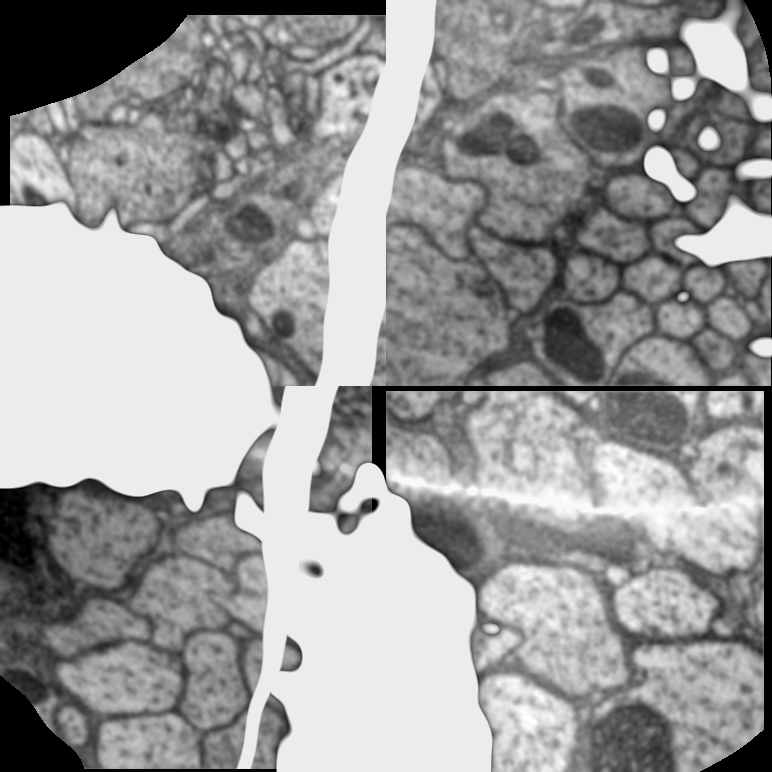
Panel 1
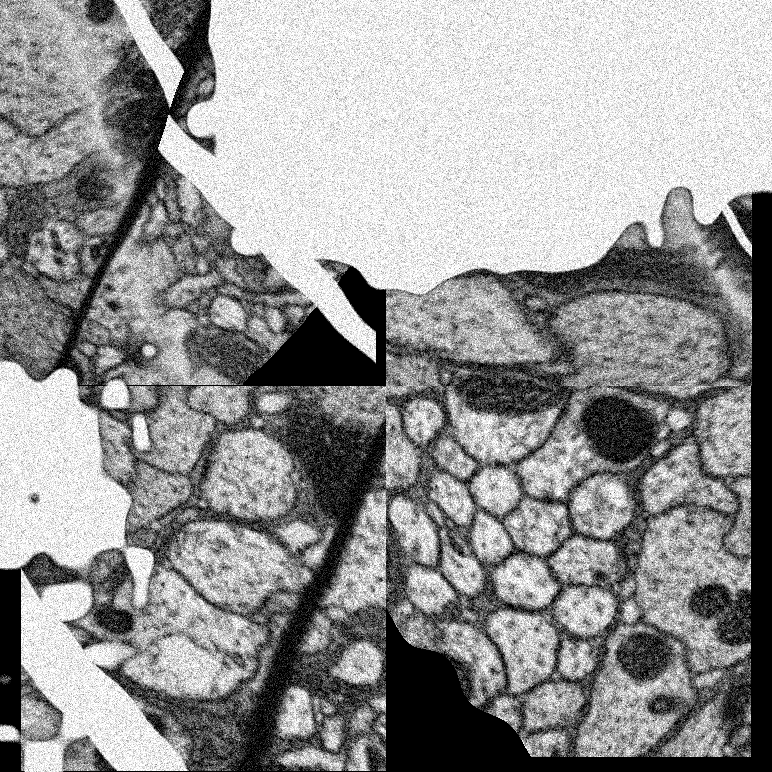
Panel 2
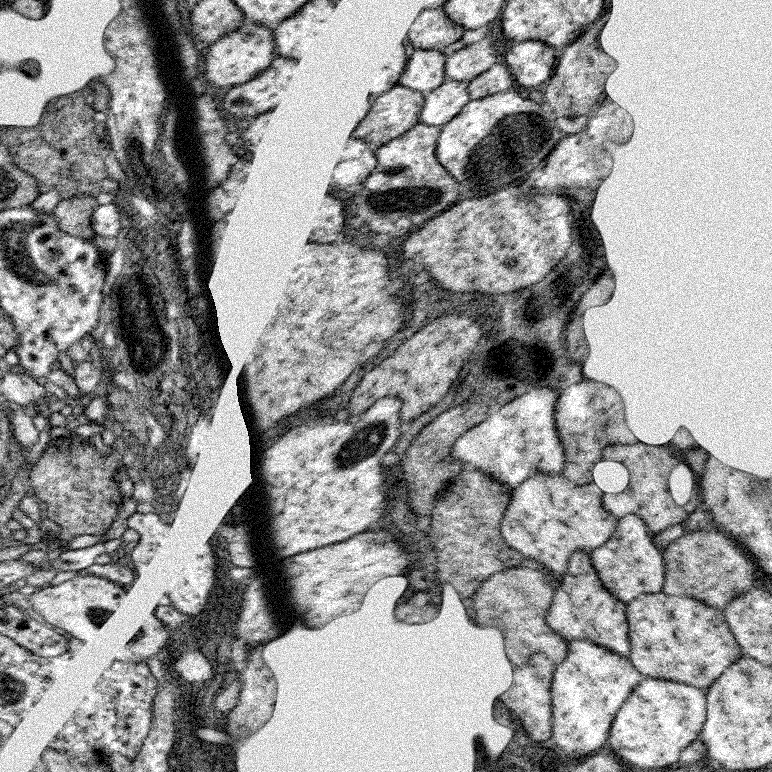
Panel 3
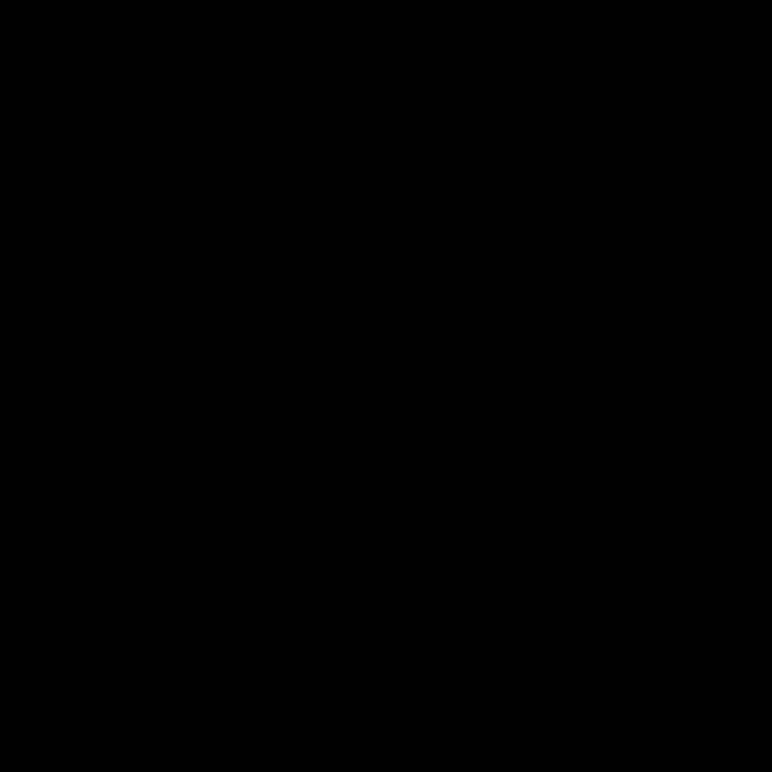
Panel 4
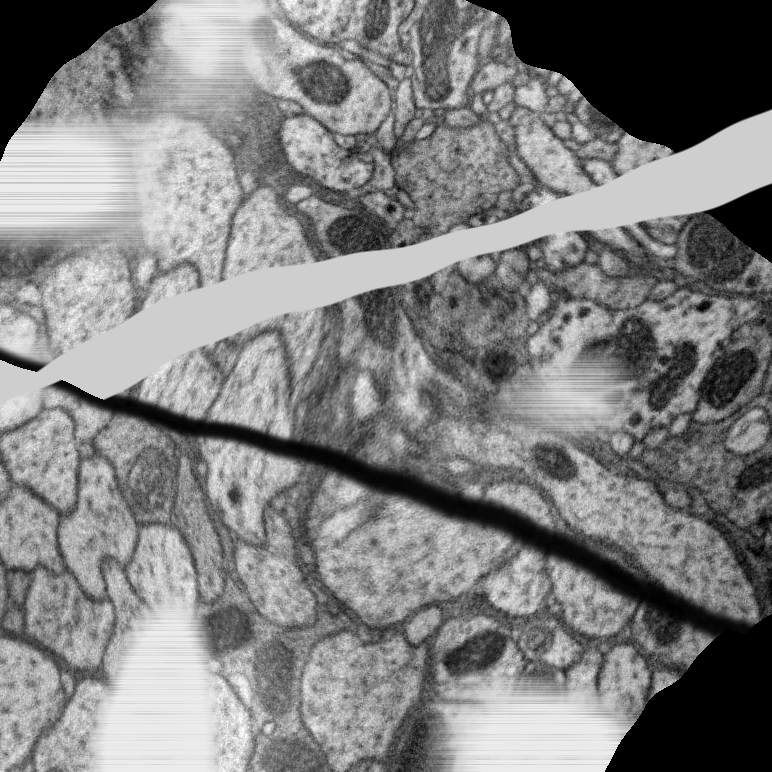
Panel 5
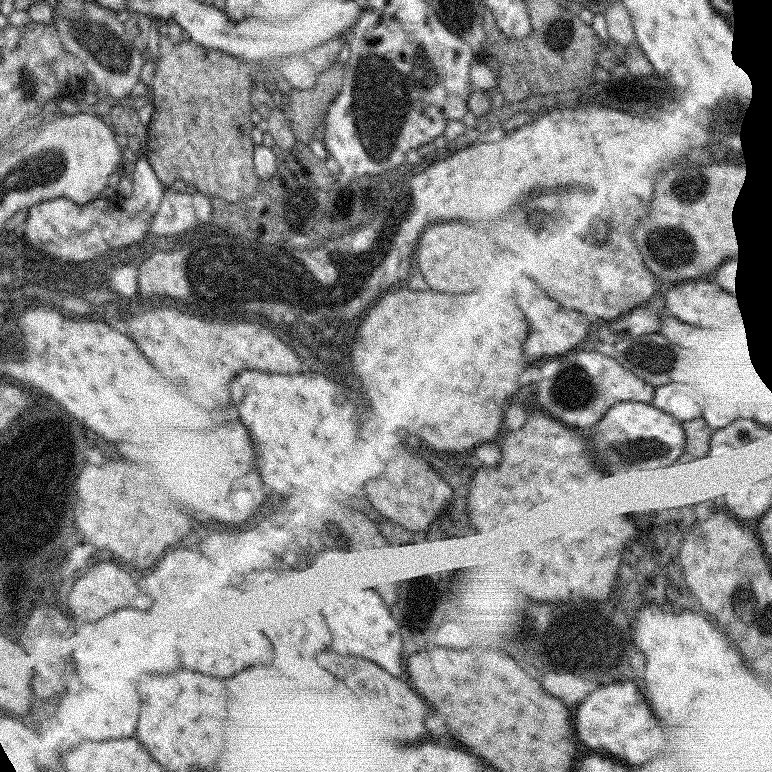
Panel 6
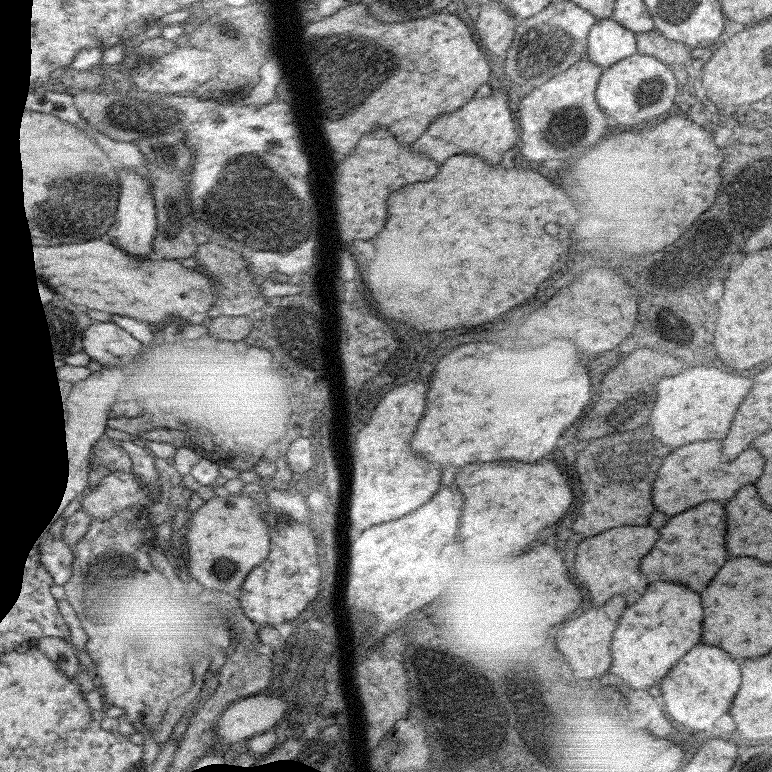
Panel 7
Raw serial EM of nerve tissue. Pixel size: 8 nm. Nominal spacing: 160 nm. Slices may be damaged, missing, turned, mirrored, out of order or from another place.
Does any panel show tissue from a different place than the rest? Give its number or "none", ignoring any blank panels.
none

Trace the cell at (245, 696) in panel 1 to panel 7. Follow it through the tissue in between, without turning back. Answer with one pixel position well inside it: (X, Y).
(689, 548)

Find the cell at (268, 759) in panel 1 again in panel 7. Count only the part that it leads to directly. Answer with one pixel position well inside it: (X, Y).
(750, 610)

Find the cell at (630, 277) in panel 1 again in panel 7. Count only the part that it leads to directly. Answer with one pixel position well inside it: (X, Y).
(547, 44)

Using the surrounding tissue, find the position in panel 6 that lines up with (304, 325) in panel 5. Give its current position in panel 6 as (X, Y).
(233, 331)

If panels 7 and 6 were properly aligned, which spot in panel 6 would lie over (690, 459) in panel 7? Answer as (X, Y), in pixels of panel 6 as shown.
(324, 640)

